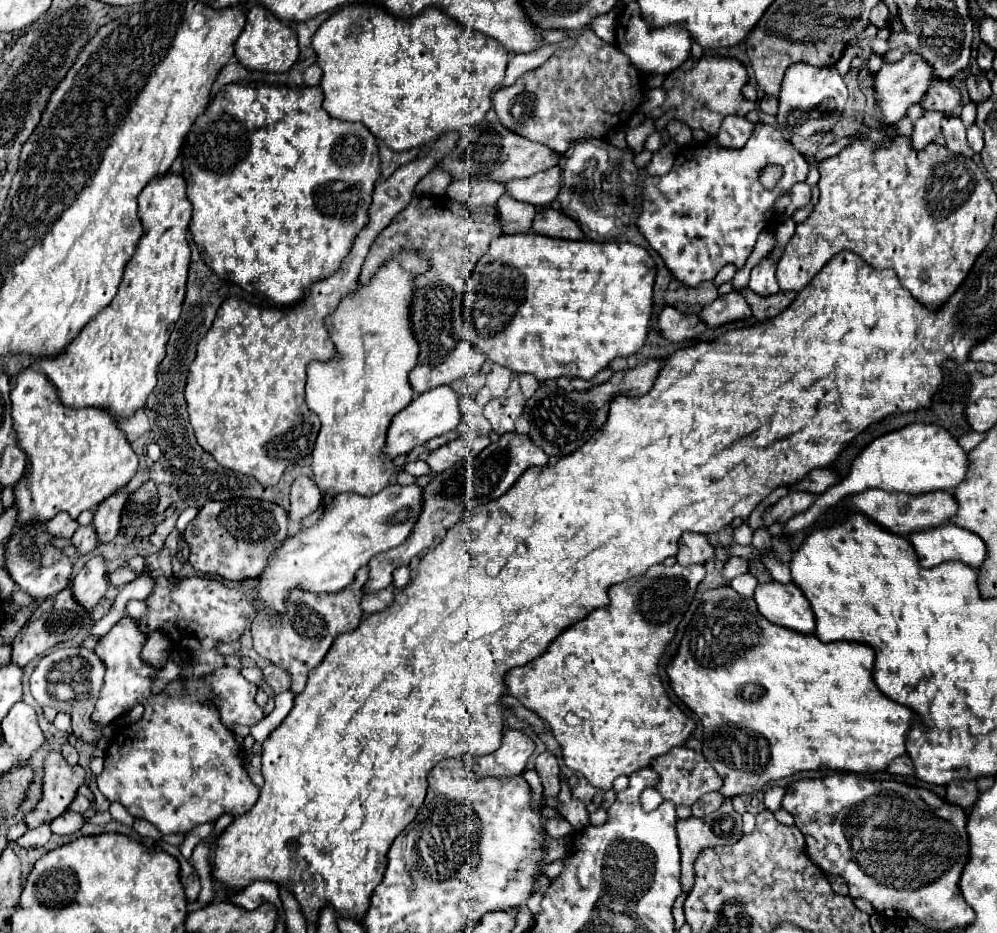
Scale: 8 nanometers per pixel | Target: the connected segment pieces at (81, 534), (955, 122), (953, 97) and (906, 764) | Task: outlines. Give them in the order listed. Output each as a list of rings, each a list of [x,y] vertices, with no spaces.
[[[81,525],[73,535],[73,545],[81,555],[93,551],[97,547],[97,533],[93,533],[93,525]]]
[[[945,117],[943,121],[943,137],[945,137],[945,145],[949,151],[953,153],[959,153],[959,155],[965,155],[965,157],[971,157],[973,155],[973,149],[967,145],[967,139],[965,139],[965,127],[961,123],[961,117]]]
[[[933,81],[933,85],[927,89],[921,105],[925,111],[939,111],[945,115],[955,113],[961,107],[961,93],[953,85],[953,81]]]
[[[903,755],[903,757],[895,759],[887,767],[887,771],[893,773],[893,775],[915,775],[915,767],[913,767],[913,761],[909,759],[909,755]]]

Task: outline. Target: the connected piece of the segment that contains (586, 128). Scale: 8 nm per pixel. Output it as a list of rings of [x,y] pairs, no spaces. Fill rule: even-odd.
[[[583,31],[573,49],[557,49],[541,67],[527,71],[513,85],[497,89],[493,109],[513,133],[565,153],[579,139],[605,137],[609,129],[621,125],[637,109],[641,97],[641,73],[629,65],[629,57],[593,31]]]

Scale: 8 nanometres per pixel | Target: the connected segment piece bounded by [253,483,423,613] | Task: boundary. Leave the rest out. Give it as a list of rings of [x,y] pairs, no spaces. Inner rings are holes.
[[[395,483],[373,497],[363,497],[357,493],[337,495],[315,527],[283,541],[275,553],[275,559],[271,559],[261,573],[253,599],[267,605],[271,611],[283,613],[283,601],[287,591],[293,587],[303,587],[315,593],[337,593],[345,589],[353,583],[355,573],[369,565],[371,557],[407,541],[421,509],[423,489],[419,485],[403,487]]]

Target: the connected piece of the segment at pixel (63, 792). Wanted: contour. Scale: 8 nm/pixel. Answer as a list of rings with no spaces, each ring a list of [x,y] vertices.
[[[51,751],[45,759],[43,799],[39,801],[35,811],[27,815],[27,825],[35,829],[45,821],[53,821],[71,805],[83,783],[85,769],[81,765],[69,765],[61,753]]]

